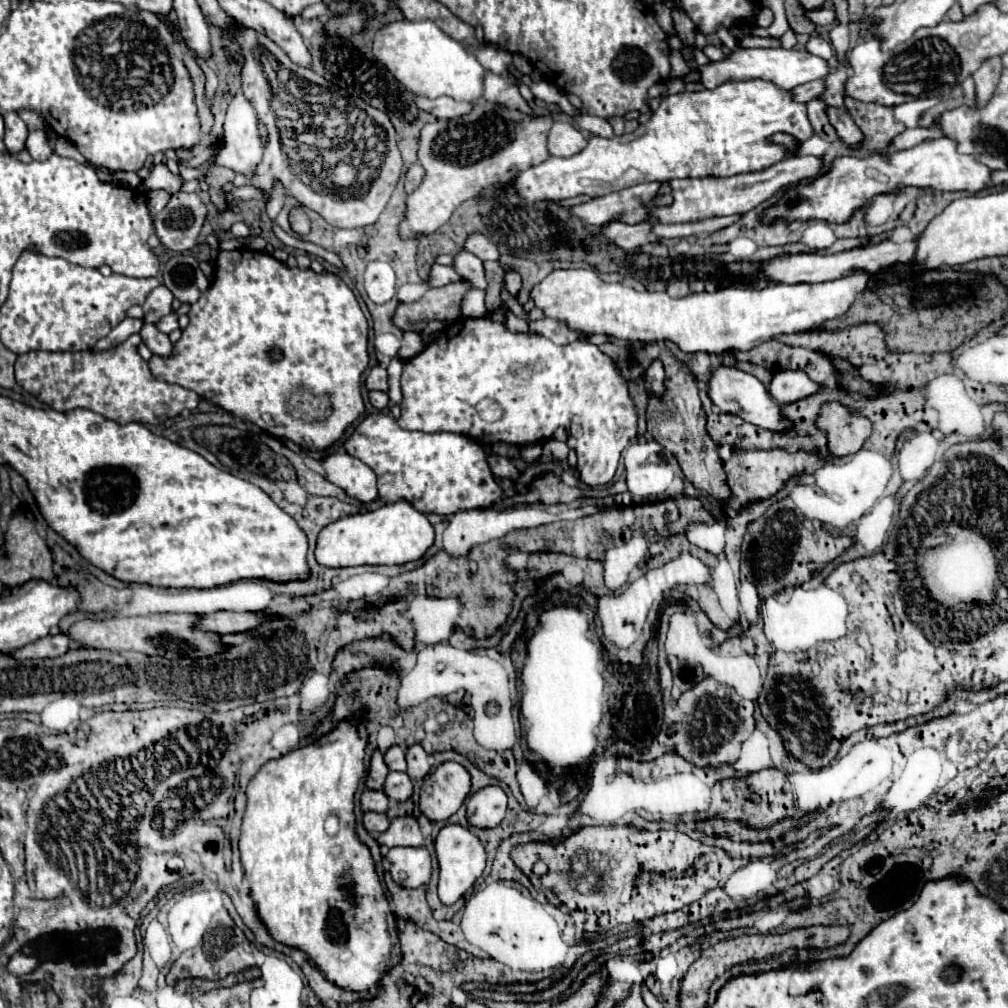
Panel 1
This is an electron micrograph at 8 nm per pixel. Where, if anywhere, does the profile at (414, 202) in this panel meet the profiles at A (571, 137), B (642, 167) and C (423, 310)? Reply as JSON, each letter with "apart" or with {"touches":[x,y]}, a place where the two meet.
{"A":{"touches":[547,138]},"B":{"touches":[511,174]},"C":"apart"}

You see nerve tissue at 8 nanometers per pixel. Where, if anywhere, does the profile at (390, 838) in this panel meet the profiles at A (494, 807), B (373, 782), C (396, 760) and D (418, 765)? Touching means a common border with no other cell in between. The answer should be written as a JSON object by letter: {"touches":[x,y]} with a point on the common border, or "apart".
{"A":"apart","B":"apart","C":"apart","D":"apart"}

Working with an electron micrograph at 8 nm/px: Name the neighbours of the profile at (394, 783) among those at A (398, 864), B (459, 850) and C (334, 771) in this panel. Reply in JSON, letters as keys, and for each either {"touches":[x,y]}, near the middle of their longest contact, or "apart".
{"A":"apart","B":"apart","C":"apart"}

